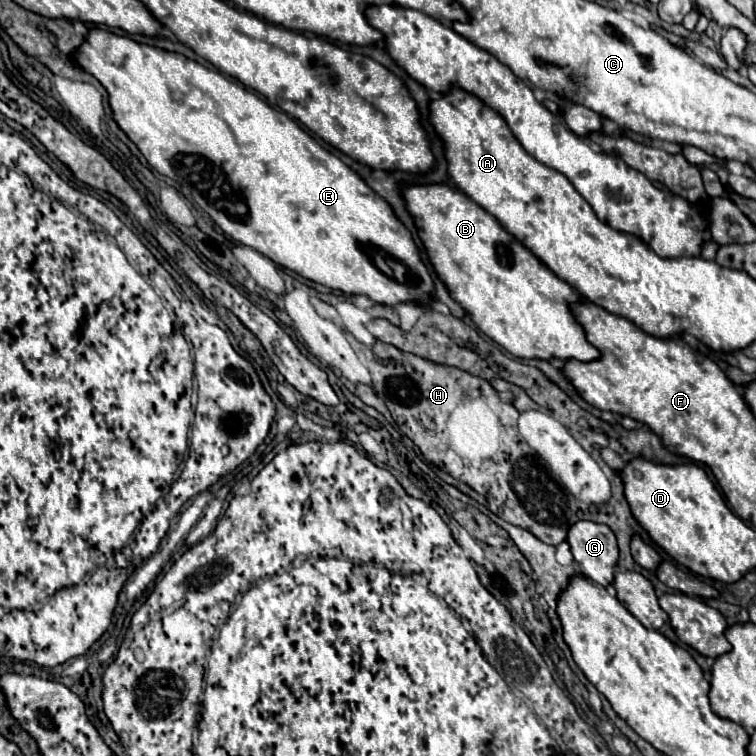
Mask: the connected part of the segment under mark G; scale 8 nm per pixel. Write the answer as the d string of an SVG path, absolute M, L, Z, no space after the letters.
M578 521L570 527L566 541L570 543L574 561L584 577L604 587L614 581L618 545L608 525Z

